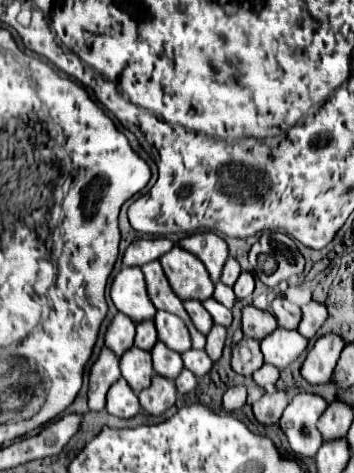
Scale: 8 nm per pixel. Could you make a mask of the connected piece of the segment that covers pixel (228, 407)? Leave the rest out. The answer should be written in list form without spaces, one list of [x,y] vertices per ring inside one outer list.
[[[244,386],[228,388],[224,392],[224,396],[222,396],[222,410],[226,410],[226,412],[238,412],[244,402],[246,402],[246,388]]]

